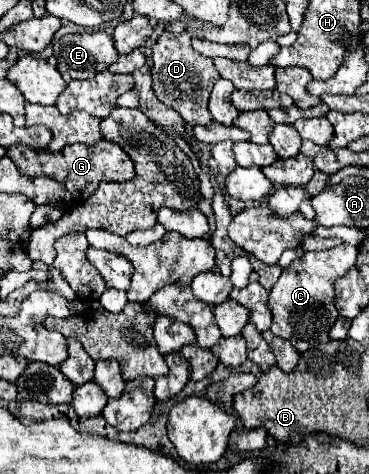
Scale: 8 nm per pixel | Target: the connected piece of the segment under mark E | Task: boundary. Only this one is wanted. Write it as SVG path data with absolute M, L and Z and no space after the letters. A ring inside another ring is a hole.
M105 30L67 34L55 44L57 70L65 80L93 78L117 60L113 38Z

